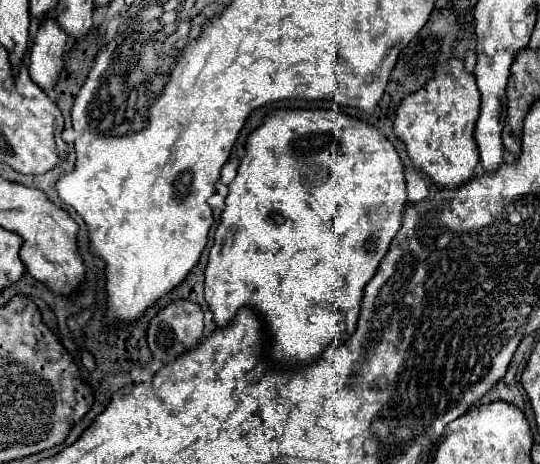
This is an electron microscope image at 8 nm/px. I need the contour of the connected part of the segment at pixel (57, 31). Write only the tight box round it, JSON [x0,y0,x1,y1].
[29,16,67,92]

